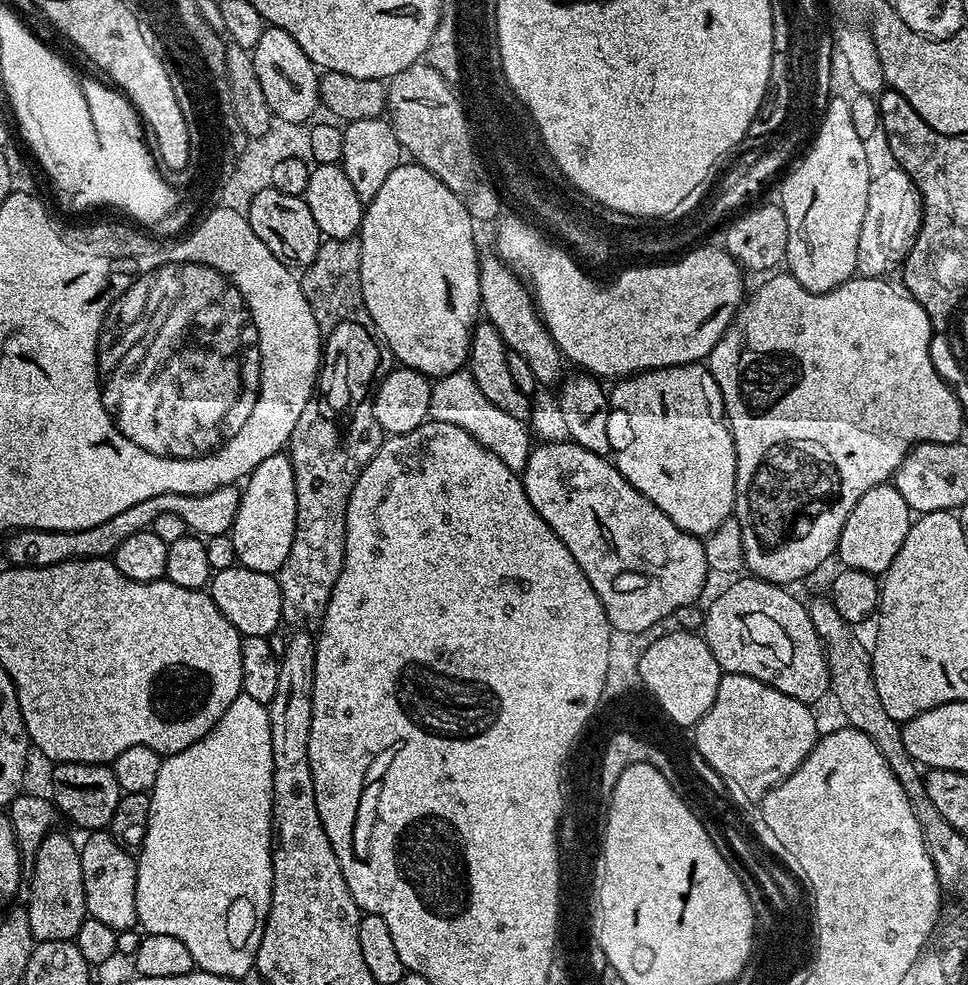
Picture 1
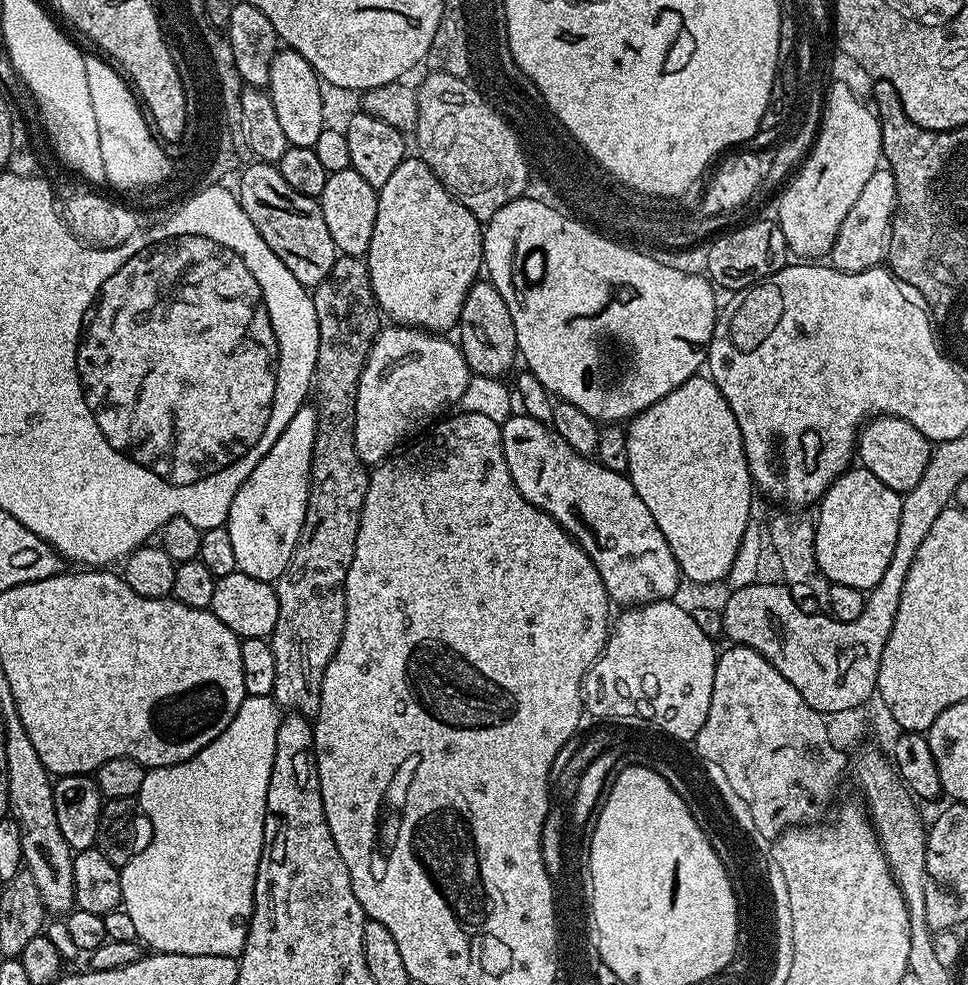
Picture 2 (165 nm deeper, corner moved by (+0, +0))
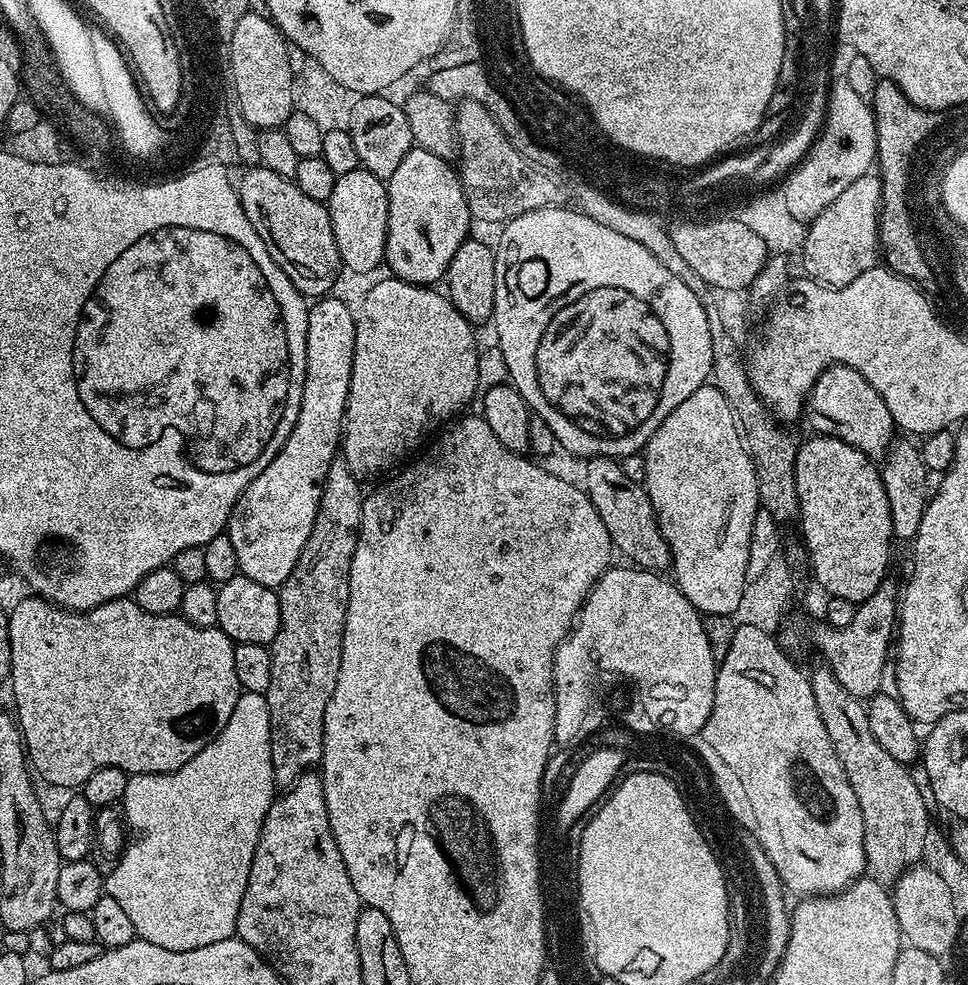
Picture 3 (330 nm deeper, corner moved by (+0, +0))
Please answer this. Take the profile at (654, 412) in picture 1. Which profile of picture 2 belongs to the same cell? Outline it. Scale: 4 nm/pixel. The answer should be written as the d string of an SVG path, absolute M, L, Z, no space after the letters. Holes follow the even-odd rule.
M704 374L691 376L686 382L682 382L682 386L670 390L670 394L666 394L666 398L654 402L654 406L642 410L637 416L627 421L626 431L628 433L628 453L630 454L626 475L632 481L634 490L638 490L638 498L642 498L642 502L646 502L646 506L650 509L650 514L654 514L654 522L658 522L658 530L662 530L662 538L666 538L666 542L670 546L670 554L674 554L674 558L680 564L681 577L685 581L693 580L696 584L716 584L719 580L720 583L727 581L730 566L734 566L734 554L738 554L738 546L742 546L742 534L746 534L746 526L753 519L754 485L748 469L748 459L744 453L742 434L738 430L738 422L726 402L726 398L722 398L716 383Z

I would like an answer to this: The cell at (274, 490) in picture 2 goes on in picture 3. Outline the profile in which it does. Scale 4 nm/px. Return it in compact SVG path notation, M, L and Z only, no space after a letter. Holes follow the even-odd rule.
M336 294L317 299L309 307L306 330L306 378L302 386L298 418L278 454L274 454L273 460L262 470L262 474L258 474L250 482L250 486L246 486L228 519L226 535L238 553L240 575L254 578L254 582L267 588L279 589L280 585L286 582L286 578L290 578L302 554L302 546L306 546L306 538L310 538L310 530L318 514L330 462L334 462L341 451L346 402L350 394L350 374L354 370L355 337L356 317L353 309L351 307L348 309L347 302L339 300Z

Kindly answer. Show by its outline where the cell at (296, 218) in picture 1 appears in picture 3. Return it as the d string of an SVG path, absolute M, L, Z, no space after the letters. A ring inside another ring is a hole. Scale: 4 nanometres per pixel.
M252 166L246 172L238 180L240 205L246 218L250 218L250 226L254 226L258 238L262 238L270 258L274 258L301 296L323 298L329 295L342 273L342 265L327 207L319 200L306 198L295 180L273 170Z

